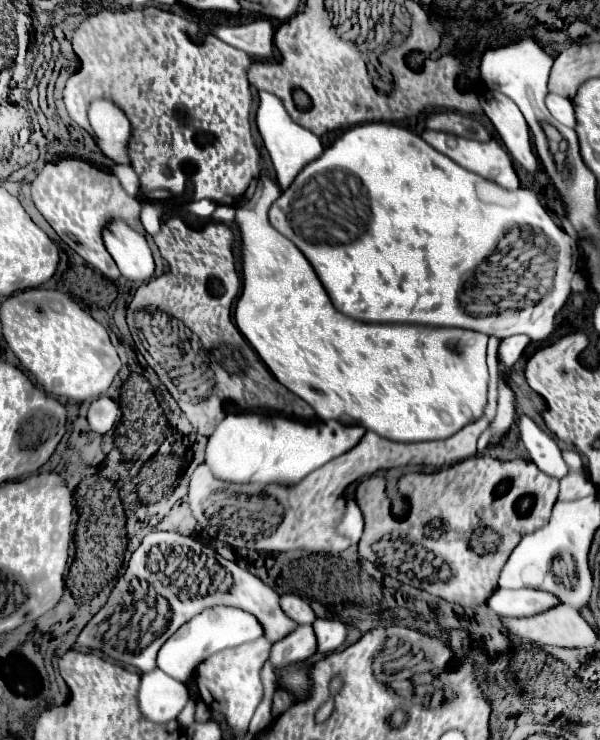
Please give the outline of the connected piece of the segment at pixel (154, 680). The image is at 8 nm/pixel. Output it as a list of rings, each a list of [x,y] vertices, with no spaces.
[[[153,670],[141,674],[137,690],[139,714],[153,724],[177,722],[181,710],[189,702],[189,690],[179,680]]]

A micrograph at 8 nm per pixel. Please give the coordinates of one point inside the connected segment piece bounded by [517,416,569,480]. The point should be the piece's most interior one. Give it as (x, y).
(544, 452)

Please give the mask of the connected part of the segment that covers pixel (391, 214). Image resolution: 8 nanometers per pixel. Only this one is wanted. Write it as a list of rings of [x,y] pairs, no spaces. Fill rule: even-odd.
[[[369,122],[369,124],[359,124],[349,128],[345,134],[341,134],[337,138],[335,144],[331,144],[319,158],[315,158],[313,162],[309,162],[293,180],[293,184],[281,192],[281,196],[273,202],[273,206],[269,208],[269,222],[271,226],[283,234],[285,238],[289,238],[299,250],[301,254],[311,260],[311,266],[317,274],[317,278],[321,280],[323,288],[327,290],[333,306],[353,318],[353,320],[361,320],[361,322],[381,322],[381,324],[425,324],[425,326],[453,326],[453,328],[469,328],[469,330],[477,330],[489,336],[499,336],[501,340],[513,334],[527,334],[537,342],[547,340],[553,332],[555,332],[555,316],[559,314],[559,310],[569,302],[571,298],[571,276],[575,274],[575,266],[577,266],[577,242],[573,238],[569,238],[547,214],[547,210],[541,206],[539,196],[535,192],[533,184],[521,186],[519,190],[503,190],[499,186],[495,186],[493,182],[485,182],[481,180],[481,176],[461,168],[459,164],[455,164],[451,158],[439,154],[437,150],[433,150],[423,138],[419,138],[417,134],[405,130],[405,128],[397,128],[391,124],[383,124],[383,122]],[[527,218],[531,218],[531,226],[527,224]],[[527,226],[535,232],[541,232],[543,236],[549,238],[549,252],[543,256],[539,264],[529,262],[529,268],[521,274],[513,274],[513,276],[475,276],[475,270],[479,268],[479,264],[489,258],[499,240],[511,230],[511,228],[521,228]]]

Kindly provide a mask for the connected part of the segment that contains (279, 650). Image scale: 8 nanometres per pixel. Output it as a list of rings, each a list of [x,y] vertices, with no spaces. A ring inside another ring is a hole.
[[[297,626],[287,638],[281,638],[269,648],[269,658],[271,666],[275,670],[281,670],[289,664],[297,664],[309,656],[315,654],[315,634],[313,628],[307,626]]]

